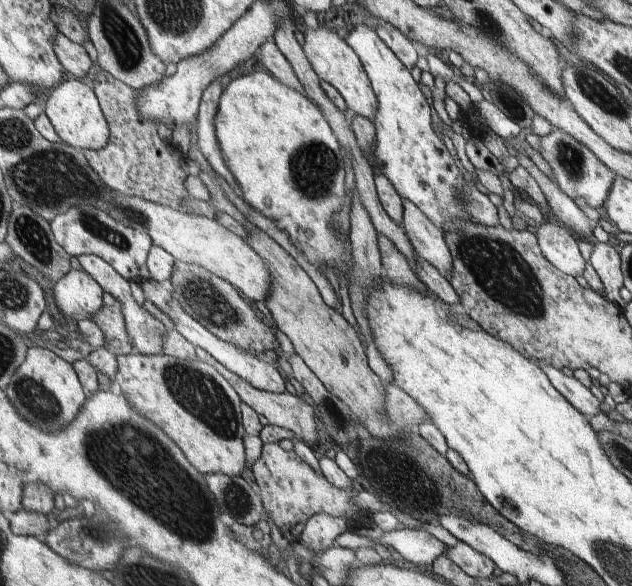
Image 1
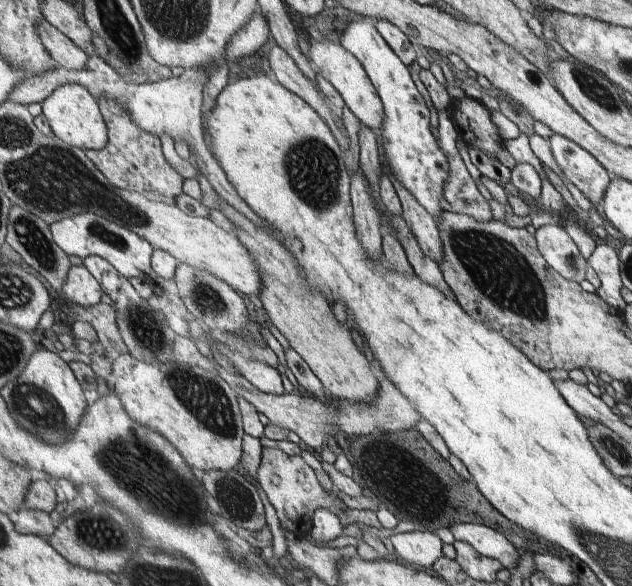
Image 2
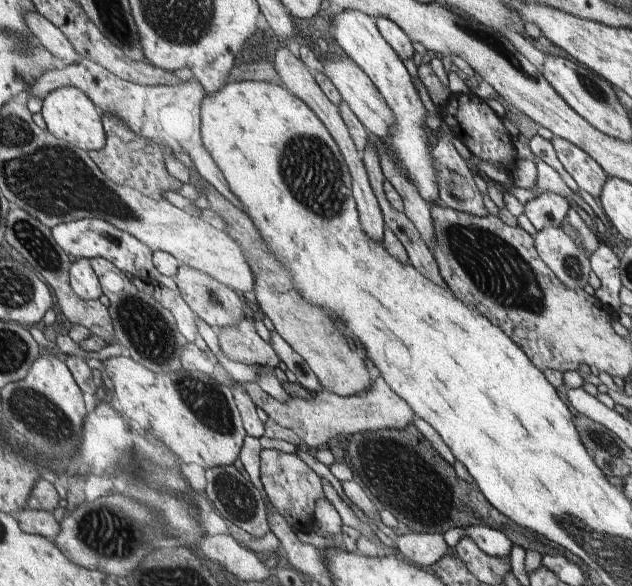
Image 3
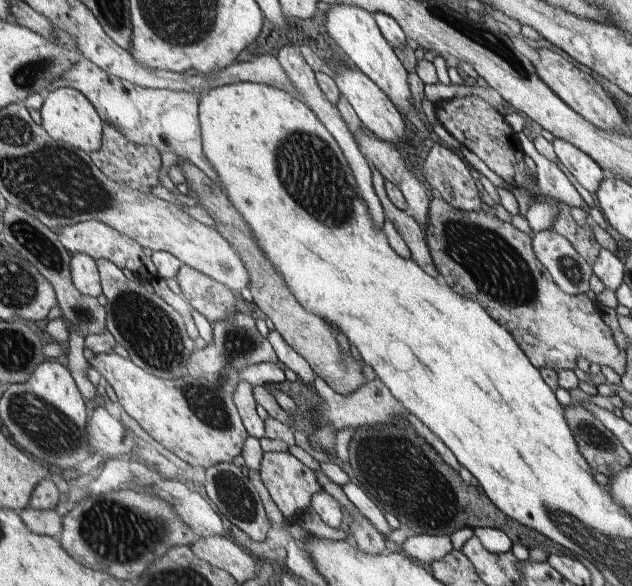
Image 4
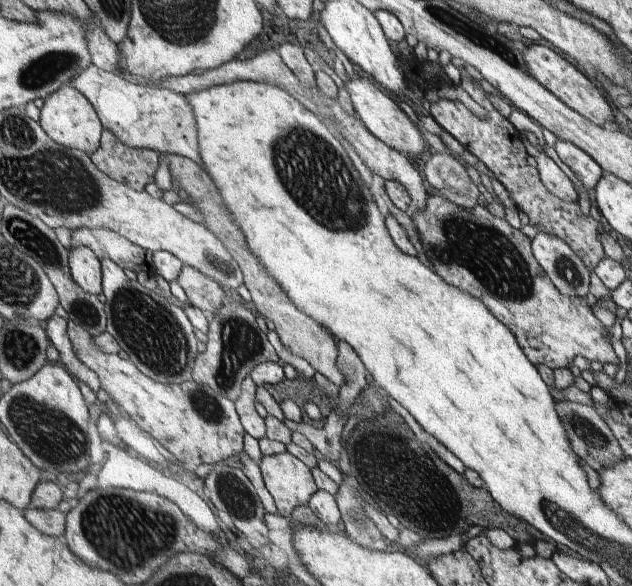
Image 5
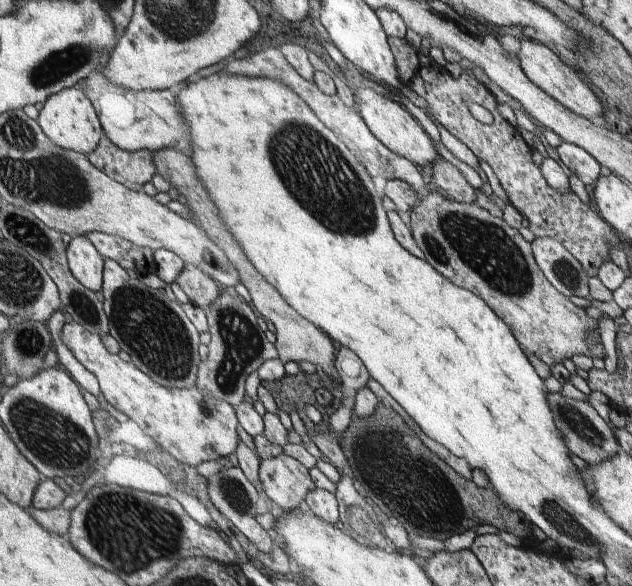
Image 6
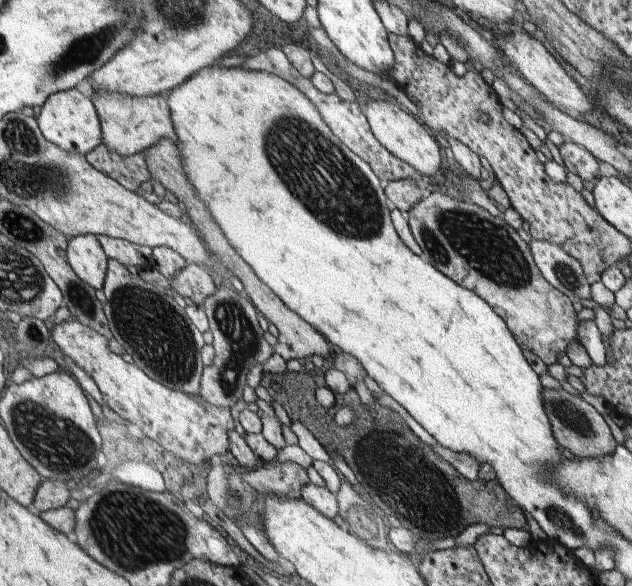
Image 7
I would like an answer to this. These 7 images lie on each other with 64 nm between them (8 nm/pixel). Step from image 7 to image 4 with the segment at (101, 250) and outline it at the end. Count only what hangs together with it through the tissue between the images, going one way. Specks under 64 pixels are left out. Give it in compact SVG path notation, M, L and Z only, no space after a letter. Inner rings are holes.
M74 254L70 260L70 272L72 282L80 294L98 297L102 294L100 290L100 276L98 276L97 261L87 254Z

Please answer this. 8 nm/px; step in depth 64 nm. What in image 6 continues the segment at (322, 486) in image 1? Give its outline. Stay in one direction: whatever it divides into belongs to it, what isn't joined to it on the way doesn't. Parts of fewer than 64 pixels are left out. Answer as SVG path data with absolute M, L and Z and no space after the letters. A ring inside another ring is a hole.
M284 454L261 460L258 478L263 494L274 502L279 512L302 506L306 495L315 488L309 469Z

